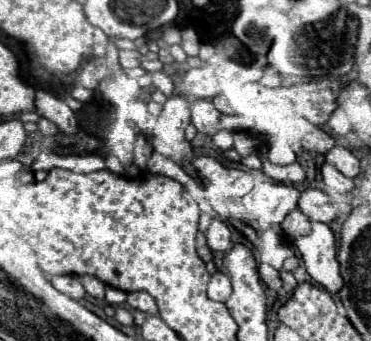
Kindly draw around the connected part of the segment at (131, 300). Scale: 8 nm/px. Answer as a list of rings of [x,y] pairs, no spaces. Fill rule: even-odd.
[[[133,291],[133,293],[129,293],[127,295],[127,305],[131,309],[139,309],[139,311],[145,311],[149,315],[155,315],[157,313],[155,299],[149,293],[145,293],[145,291]]]

